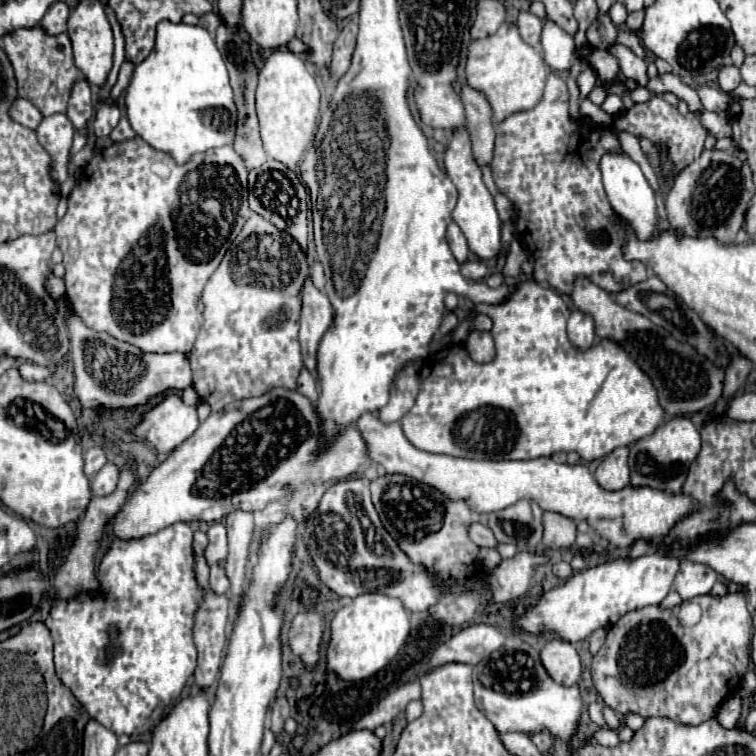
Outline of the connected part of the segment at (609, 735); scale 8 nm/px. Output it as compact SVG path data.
M598 729L598 731L594 733L594 739L596 739L600 745L608 745L608 747L616 747L616 745L620 745L618 733L612 731L612 729Z

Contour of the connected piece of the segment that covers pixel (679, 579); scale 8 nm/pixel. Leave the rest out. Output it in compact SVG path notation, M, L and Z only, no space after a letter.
M690 559L680 563L680 571L676 575L676 591L680 593L682 599L692 599L698 595L710 593L712 585L718 581L718 573L710 569L708 565L694 563Z

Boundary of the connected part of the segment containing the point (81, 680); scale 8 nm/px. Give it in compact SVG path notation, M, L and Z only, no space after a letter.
M174 523L154 535L144 535L140 539L114 539L108 547L108 551L104 553L100 567L98 567L98 579L104 585L104 591L108 593L104 599L102 597L88 597L88 595L78 595L76 599L64 603L56 603L50 609L48 619L44 621L46 627L50 629L52 637L54 637L54 665L56 665L56 673L62 679L62 683L66 687L72 689L72 693L78 697L78 701L84 705L84 709L90 713L92 719L96 719L100 725L108 727L110 731L114 731L116 735L142 735L150 729L156 727L156 723L164 717L164 711L174 703L174 699L178 699L178 695L182 693L188 677L194 673L196 667L196 647L192 643L192 625L194 625L194 613L198 609L198 605L202 603L202 591L196 583L194 577L194 553L192 553L192 529L186 523Z

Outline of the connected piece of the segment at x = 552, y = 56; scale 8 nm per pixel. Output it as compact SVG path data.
M544 21L542 27L542 49L544 49L544 61L546 65L554 71L554 73L568 73L568 69L572 67L576 55L576 47L574 47L574 39L560 29L554 21Z

